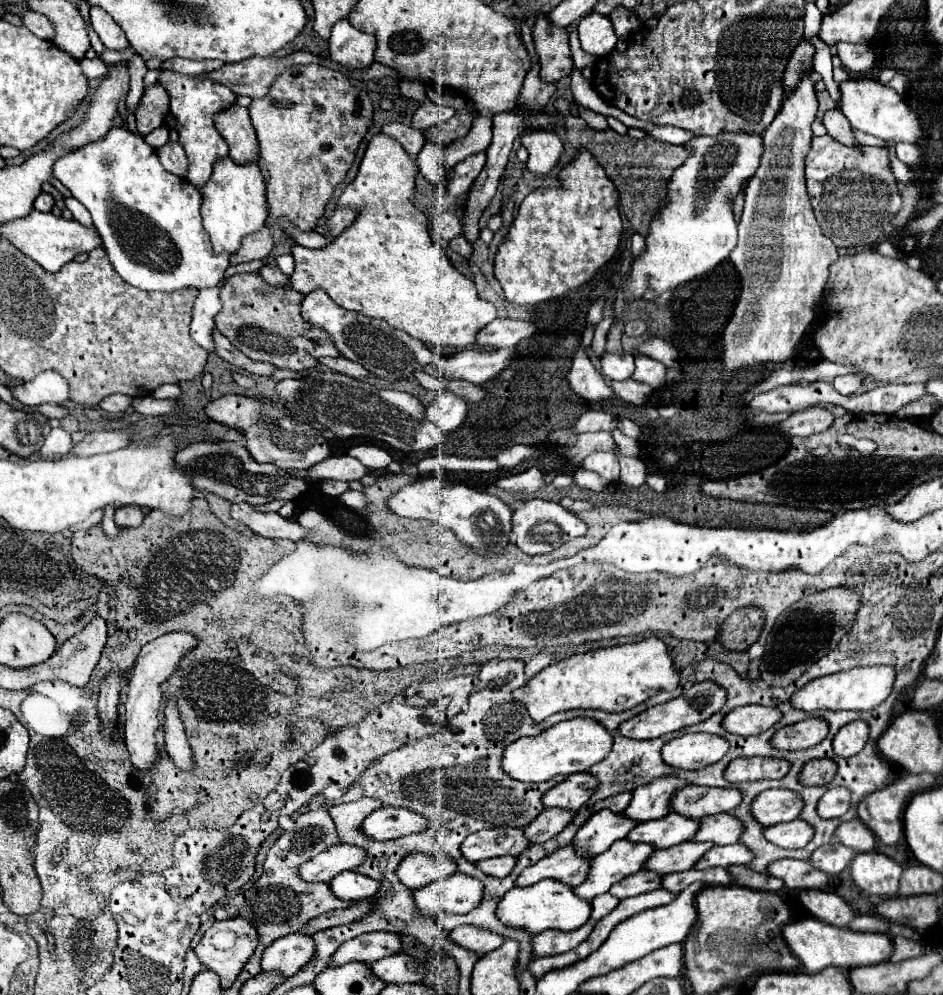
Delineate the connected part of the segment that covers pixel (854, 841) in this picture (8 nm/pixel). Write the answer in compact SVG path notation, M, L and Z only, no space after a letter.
M854 818L846 824L840 824L834 832L834 840L838 840L840 844L852 848L854 852L868 852L876 844L874 834L858 818Z

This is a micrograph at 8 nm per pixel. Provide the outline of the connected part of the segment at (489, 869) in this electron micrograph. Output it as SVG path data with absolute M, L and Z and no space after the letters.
M500 856L500 858L488 858L488 860L480 860L476 862L476 866L488 874L488 876L496 876L496 878L504 878L512 872L516 864L516 856Z

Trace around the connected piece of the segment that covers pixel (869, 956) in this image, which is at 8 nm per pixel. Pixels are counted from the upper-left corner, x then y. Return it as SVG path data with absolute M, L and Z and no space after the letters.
M804 918L790 922L782 928L782 936L790 950L796 954L796 958L804 964L806 972L820 972L820 968L836 966L842 970L856 968L856 966L870 966L886 962L892 952L892 940L884 934L870 934L870 932L852 932L850 928L836 928L830 924L824 924L816 918Z

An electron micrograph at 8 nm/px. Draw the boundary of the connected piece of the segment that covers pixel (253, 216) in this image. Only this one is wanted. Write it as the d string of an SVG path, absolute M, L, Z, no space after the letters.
M230 158L220 160L214 166L212 178L206 186L200 188L202 192L202 218L204 228L210 234L212 250L216 254L226 252L228 256L236 254L240 250L240 242L244 236L260 232L266 226L268 218L268 206L266 206L266 186L262 170L256 164L238 166Z

